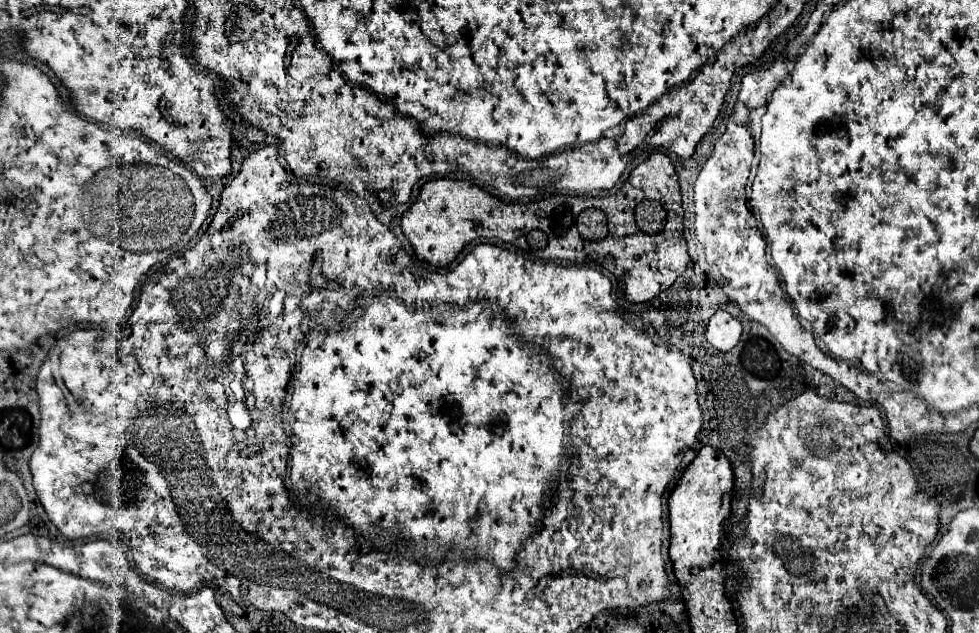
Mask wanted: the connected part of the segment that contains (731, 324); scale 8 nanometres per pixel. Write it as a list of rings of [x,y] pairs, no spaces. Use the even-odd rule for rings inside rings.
[[[719,309],[707,325],[707,341],[719,351],[731,351],[741,337],[741,323],[737,317]]]

